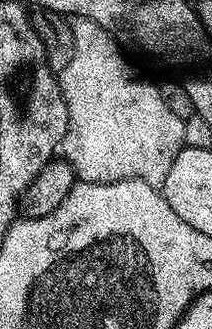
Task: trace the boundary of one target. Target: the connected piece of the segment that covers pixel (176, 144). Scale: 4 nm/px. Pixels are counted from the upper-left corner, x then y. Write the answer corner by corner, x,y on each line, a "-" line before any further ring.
71,16
69,22
74,35
74,53
68,66
61,68
58,76
58,85
64,94
70,119
66,139
62,141
61,155
74,167
78,180
105,184
143,180
161,189
168,178
168,170
172,170
172,162
176,162
176,154
180,154
184,147
184,120
176,118
176,114
168,110
164,98
160,98
155,81
145,80
130,69
123,45
114,39
111,32
104,30
104,26
86,16

